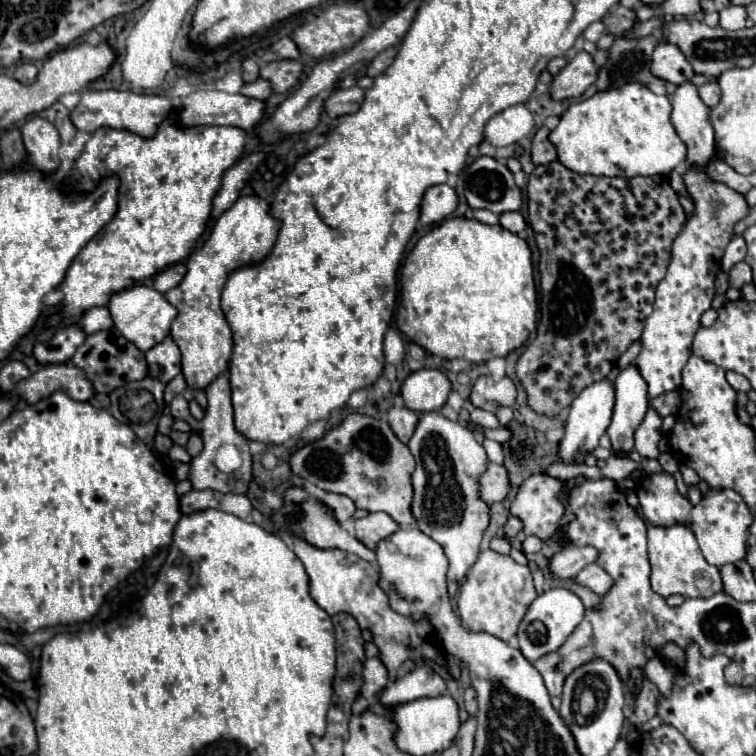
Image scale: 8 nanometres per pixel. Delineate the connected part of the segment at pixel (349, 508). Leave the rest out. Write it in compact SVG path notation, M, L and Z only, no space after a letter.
M326 493L326 495L322 497L322 503L326 503L326 505L336 513L336 519L338 519L338 521L352 519L352 515L354 515L354 511L356 511L354 501L350 501L350 497L338 495L338 493Z

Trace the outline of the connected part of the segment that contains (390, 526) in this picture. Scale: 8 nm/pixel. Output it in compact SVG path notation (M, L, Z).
M368 513L364 519L356 519L356 539L368 549L374 549L380 539L398 531L398 523L388 513Z

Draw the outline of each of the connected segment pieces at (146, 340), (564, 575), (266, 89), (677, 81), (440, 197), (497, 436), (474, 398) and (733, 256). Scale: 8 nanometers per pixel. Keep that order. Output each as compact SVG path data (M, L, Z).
M136 285L136 287L124 289L122 293L114 293L114 297L110 299L108 309L112 313L114 327L128 341L132 341L134 345L138 345L138 349L142 349L142 351L148 351L154 345L162 343L168 337L170 325L172 325L172 321L176 317L176 309L164 299L164 295L158 293L152 287L146 287L146 285Z
M566 547L550 559L550 573L558 579L572 579L584 565L594 563L596 557L598 551L594 547Z
M258 79L256 83L246 83L246 85L242 85L240 93L242 93L242 95L246 95L246 97L254 97L254 99L258 99L258 101L266 101L266 99L270 97L272 89L270 89L268 81Z
M660 41L652 55L652 75L670 81L674 85L682 85L690 81L696 73L690 61L686 61L686 55L678 49L678 45Z
M446 183L434 185L434 187L430 187L424 193L420 223L422 225L440 223L448 215L452 215L456 211L456 207L458 207L458 195L456 195L456 191L450 185L446 185Z
M508 427L486 429L486 431L484 431L484 435L486 435L488 439L494 439L494 441L498 441L498 443L506 443L506 441L512 437L512 429L508 429Z
M478 377L476 383L472 385L470 391L470 403L474 407L486 409L486 411L496 411L498 407L512 407L516 399L516 387L512 379L504 377L500 381L494 381L492 377Z
M732 237L730 245L726 247L724 251L724 257L722 257L722 271L730 271L736 263L740 263L742 259L746 257L746 243L742 237Z

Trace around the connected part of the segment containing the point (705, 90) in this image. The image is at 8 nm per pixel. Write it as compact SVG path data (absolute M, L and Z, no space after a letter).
M716 83L700 85L700 87L698 87L698 91L700 91L700 99L702 99L708 107L718 105L718 101L720 101L720 97L722 97L722 91L720 91L720 87L718 87Z

